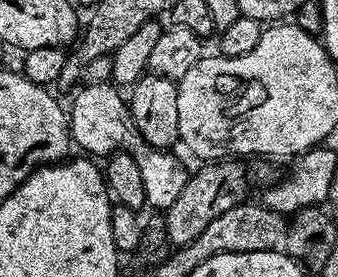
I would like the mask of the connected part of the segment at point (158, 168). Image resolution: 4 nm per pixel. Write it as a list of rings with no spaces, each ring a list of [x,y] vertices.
[[[91,81],[83,84],[73,94],[74,102],[68,105],[70,140],[77,148],[79,145],[83,149],[79,149],[83,154],[94,159],[99,159],[98,157],[106,159],[115,153],[132,155],[132,159],[136,159],[136,167],[140,167],[140,175],[144,178],[146,204],[153,207],[158,201],[158,188],[162,185],[162,177],[182,179],[187,176],[188,170],[178,165],[177,159],[172,155],[173,152],[158,149],[145,141],[132,119],[127,98],[123,94],[121,97],[117,92],[121,93],[113,84]]]

